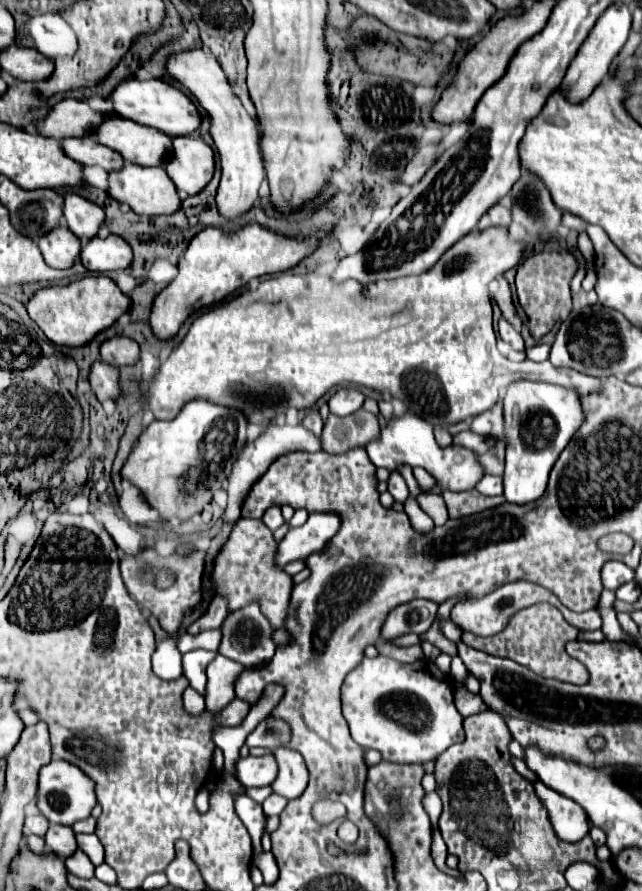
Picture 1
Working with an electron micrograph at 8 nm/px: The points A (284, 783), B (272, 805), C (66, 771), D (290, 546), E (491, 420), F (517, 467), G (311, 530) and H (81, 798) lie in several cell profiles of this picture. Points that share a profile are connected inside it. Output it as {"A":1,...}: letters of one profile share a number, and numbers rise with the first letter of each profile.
{"A":1,"B":2,"C":3,"D":4,"E":5,"F":6,"G":4,"H":3}

